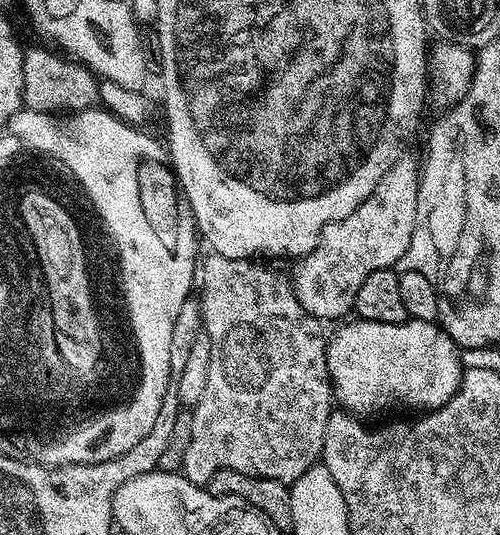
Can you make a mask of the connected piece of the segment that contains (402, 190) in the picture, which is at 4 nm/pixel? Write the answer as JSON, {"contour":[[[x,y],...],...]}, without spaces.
{"contour":[[[410,154],[401,156],[388,170],[388,174],[380,178],[376,190],[368,194],[368,198],[364,198],[364,202],[360,202],[360,206],[356,206],[356,210],[348,214],[348,218],[340,218],[324,226],[316,246],[295,263],[298,265],[294,268],[294,276],[292,275],[294,293],[300,306],[304,306],[308,314],[312,314],[323,322],[338,319],[341,321],[349,317],[354,307],[356,290],[364,286],[364,278],[368,278],[368,274],[376,274],[376,270],[394,268],[398,260],[404,258],[412,242],[412,230],[416,226],[416,194],[418,193],[420,164],[417,159],[414,161],[412,156]]]}

